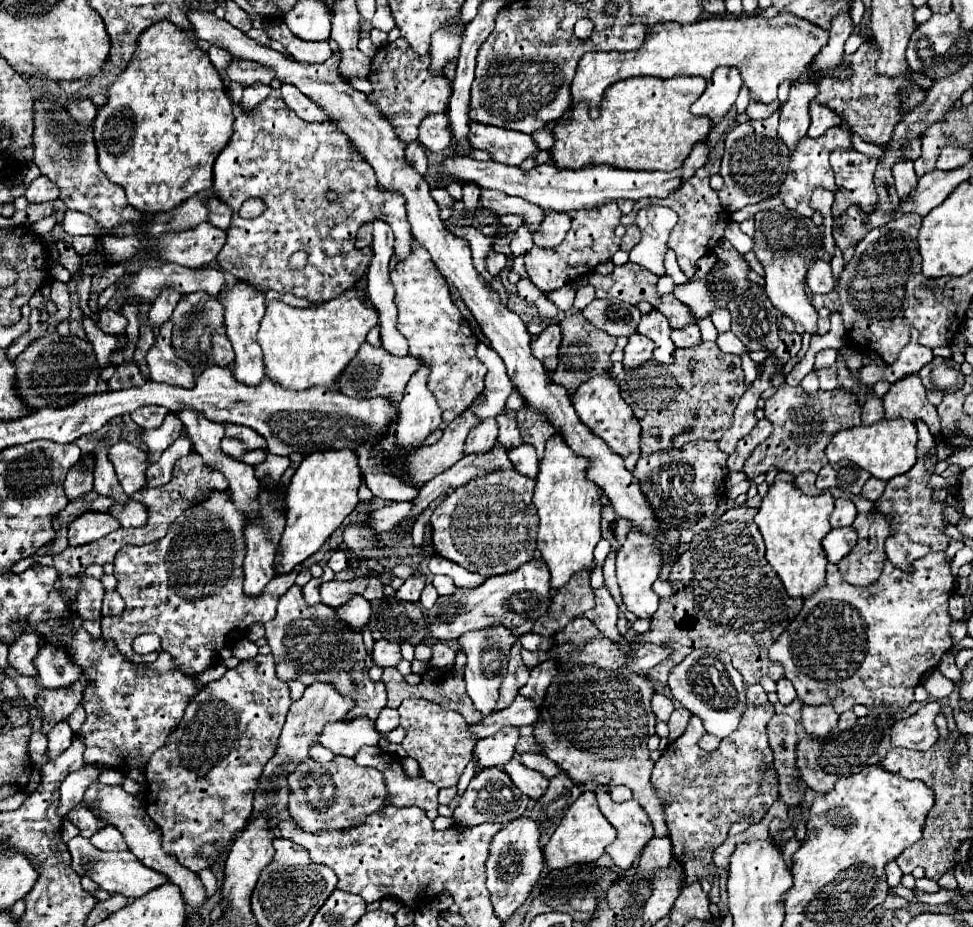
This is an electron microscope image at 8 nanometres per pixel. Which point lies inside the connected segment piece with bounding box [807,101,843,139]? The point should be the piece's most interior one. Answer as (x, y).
(822, 118)

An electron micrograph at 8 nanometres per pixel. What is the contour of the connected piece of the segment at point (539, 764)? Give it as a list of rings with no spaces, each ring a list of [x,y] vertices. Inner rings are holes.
[[[527,751],[527,753],[521,753],[519,757],[517,757],[519,761],[521,761],[521,765],[525,765],[525,767],[531,767],[531,769],[535,769],[535,771],[539,771],[539,773],[543,773],[547,779],[551,779],[551,777],[555,777],[561,769],[549,759],[549,757],[545,757],[543,753],[533,753],[533,751]]]

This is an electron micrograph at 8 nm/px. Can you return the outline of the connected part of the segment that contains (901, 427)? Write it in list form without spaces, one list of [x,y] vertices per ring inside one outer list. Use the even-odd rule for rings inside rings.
[[[883,419],[873,425],[859,425],[859,427],[839,431],[827,445],[825,453],[827,453],[829,463],[839,463],[841,459],[847,459],[847,461],[857,463],[861,469],[869,471],[875,479],[887,481],[895,475],[907,473],[915,465],[915,443],[917,443],[917,429],[913,421]]]

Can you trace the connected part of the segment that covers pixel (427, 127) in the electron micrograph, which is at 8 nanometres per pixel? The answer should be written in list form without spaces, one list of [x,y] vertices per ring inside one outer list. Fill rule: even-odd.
[[[443,113],[423,119],[419,125],[419,143],[433,153],[441,153],[451,145],[451,129]]]

